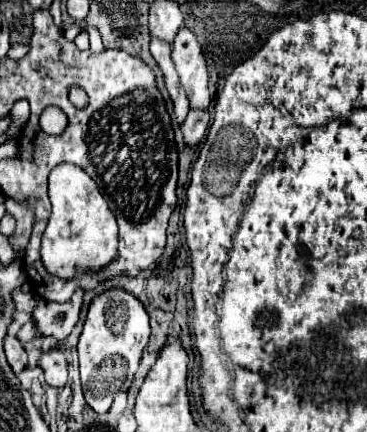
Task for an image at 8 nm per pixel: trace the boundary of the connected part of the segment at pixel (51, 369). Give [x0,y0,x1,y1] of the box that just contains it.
[38,347,68,387]

